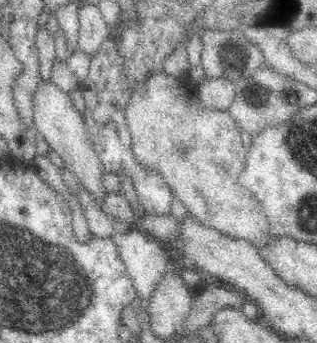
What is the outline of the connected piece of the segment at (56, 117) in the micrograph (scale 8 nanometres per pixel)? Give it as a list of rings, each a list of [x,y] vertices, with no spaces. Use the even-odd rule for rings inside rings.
[[[42,78],[36,82],[31,95],[34,128],[39,137],[47,141],[51,150],[55,151],[62,162],[67,163],[73,173],[77,175],[78,183],[83,183],[95,201],[99,202],[107,193],[101,184],[104,173],[99,158],[95,155],[90,132],[86,122],[79,115],[73,100],[67,96],[55,83]]]

